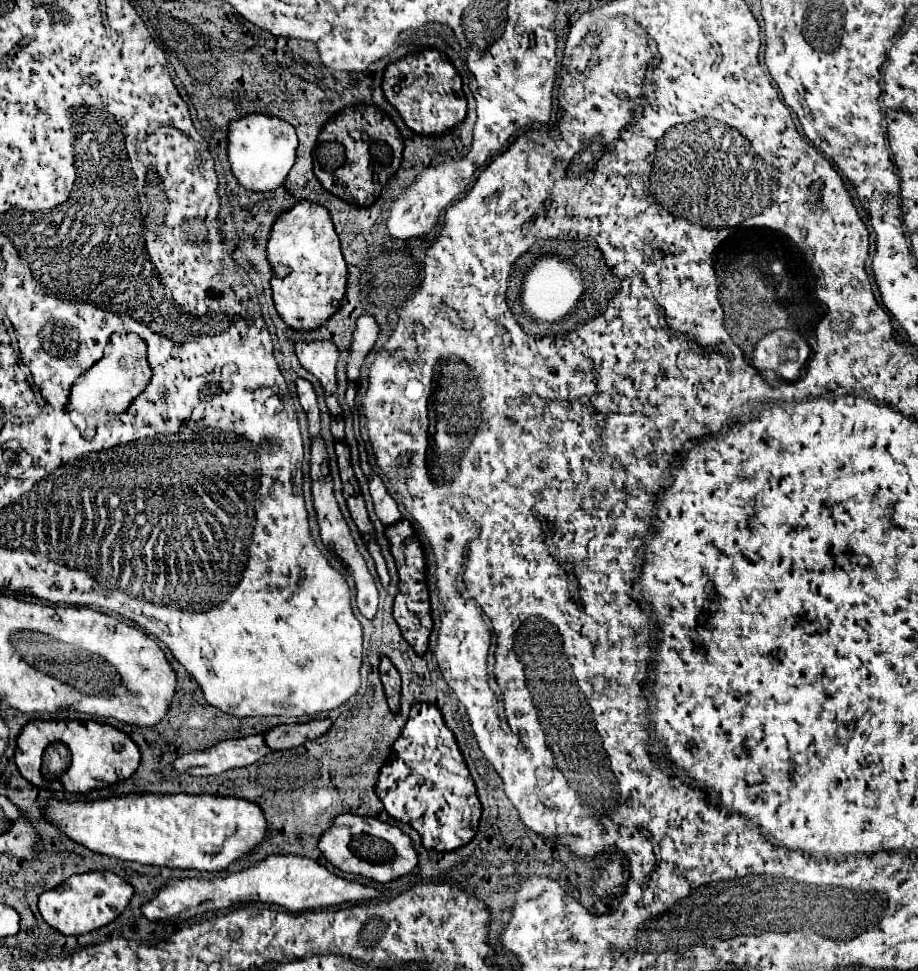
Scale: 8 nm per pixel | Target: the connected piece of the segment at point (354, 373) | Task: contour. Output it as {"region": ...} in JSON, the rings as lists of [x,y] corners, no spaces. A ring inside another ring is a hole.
{"region":[[[364,315],[356,321],[356,331],[354,331],[354,341],[352,341],[352,355],[348,359],[348,391],[346,391],[346,401],[354,409],[354,397],[358,389],[358,377],[360,377],[360,367],[368,353],[374,349],[374,343],[380,335],[380,325],[374,317]]]}

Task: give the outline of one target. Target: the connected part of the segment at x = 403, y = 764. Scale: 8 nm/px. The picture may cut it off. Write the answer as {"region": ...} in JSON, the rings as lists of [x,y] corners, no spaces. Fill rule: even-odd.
{"region":[[[414,703],[410,719],[402,735],[396,739],[390,759],[380,771],[378,797],[382,799],[388,815],[410,823],[420,833],[422,843],[428,849],[454,851],[474,839],[482,805],[456,737],[446,727],[438,707]]]}

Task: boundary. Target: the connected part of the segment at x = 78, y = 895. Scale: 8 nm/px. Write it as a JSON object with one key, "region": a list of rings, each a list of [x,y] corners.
{"region":[[[110,871],[84,873],[84,875],[72,875],[60,889],[42,893],[38,899],[38,909],[42,919],[50,927],[58,929],[62,935],[82,935],[112,923],[128,907],[132,895],[134,887],[116,873]]]}

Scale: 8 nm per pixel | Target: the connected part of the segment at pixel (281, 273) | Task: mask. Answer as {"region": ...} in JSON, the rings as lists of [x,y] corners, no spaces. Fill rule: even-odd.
{"region":[[[302,201],[276,219],[268,241],[268,261],[274,271],[270,281],[274,305],[288,327],[296,331],[318,329],[340,309],[346,297],[348,267],[330,215],[322,205]]]}

